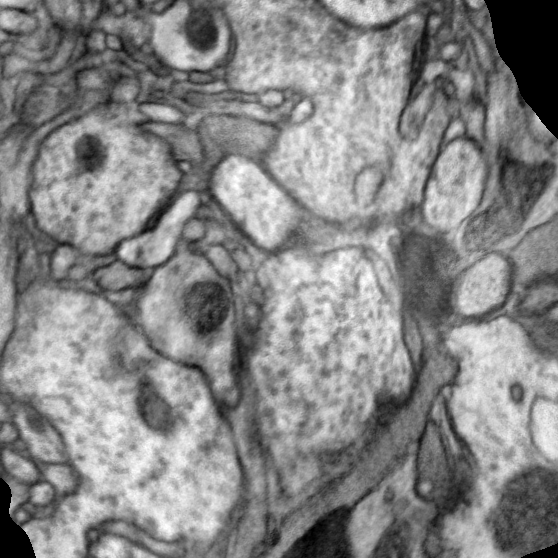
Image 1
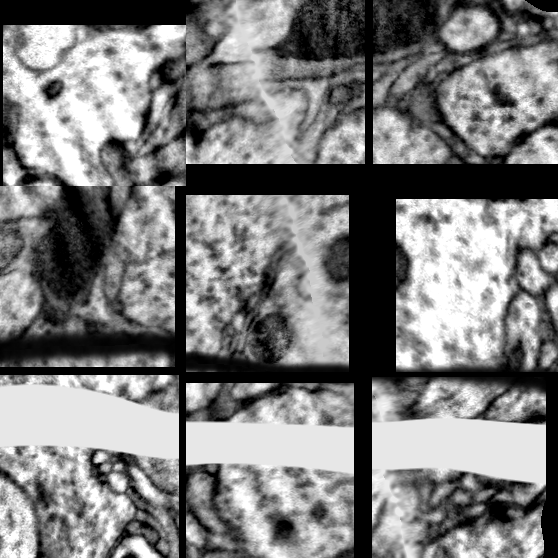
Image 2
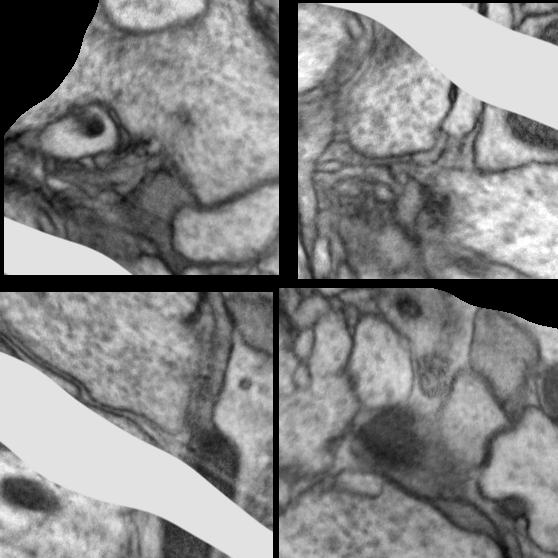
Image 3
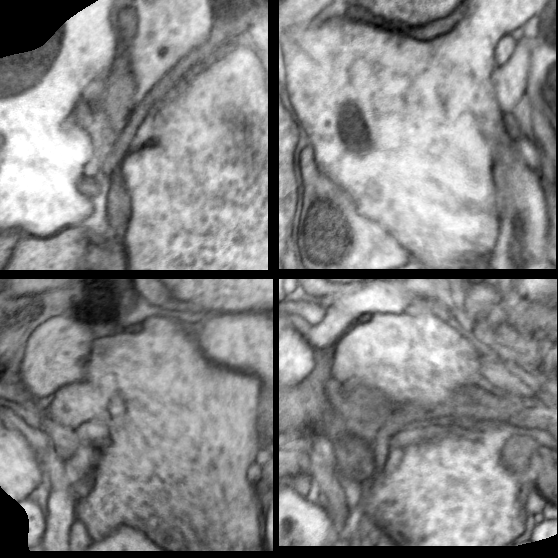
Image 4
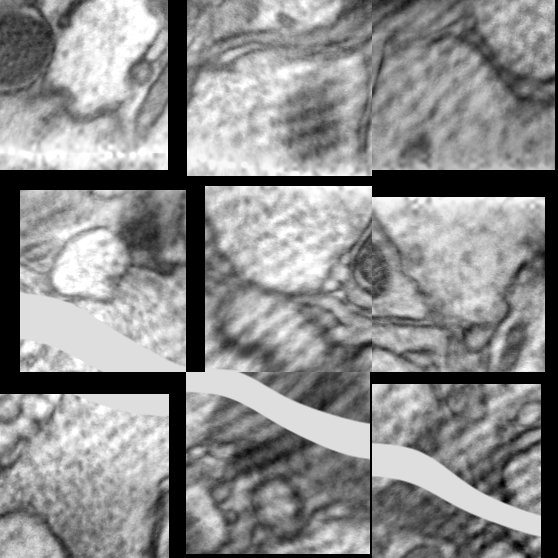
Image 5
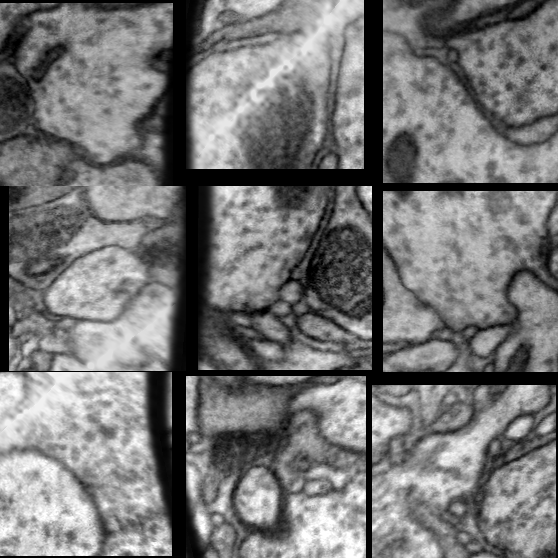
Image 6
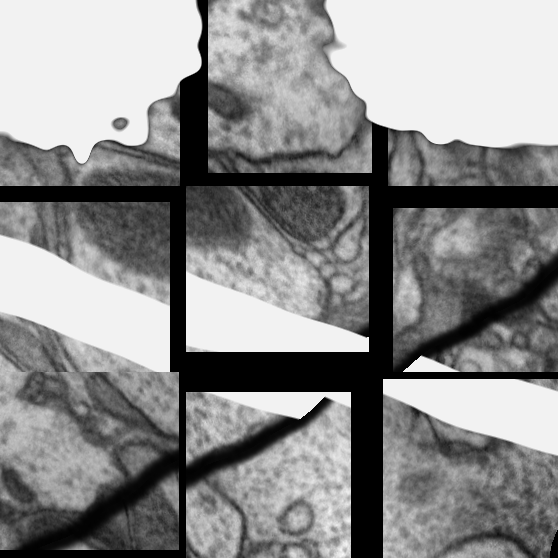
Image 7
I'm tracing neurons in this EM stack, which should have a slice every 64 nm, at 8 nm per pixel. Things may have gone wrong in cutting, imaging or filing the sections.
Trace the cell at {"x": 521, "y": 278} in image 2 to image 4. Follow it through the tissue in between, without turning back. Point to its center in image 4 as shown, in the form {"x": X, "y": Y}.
{"x": 510, "y": 83}

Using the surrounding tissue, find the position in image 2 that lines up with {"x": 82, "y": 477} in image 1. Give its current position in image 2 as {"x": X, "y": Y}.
{"x": 504, "y": 254}

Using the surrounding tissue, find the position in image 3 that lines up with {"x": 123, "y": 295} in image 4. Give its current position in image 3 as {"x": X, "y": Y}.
{"x": 374, "y": 460}

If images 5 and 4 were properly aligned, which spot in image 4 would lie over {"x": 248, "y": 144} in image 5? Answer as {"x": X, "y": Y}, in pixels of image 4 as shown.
{"x": 202, "y": 197}

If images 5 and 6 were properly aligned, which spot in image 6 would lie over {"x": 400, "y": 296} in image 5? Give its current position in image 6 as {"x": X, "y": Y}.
{"x": 393, "y": 313}

